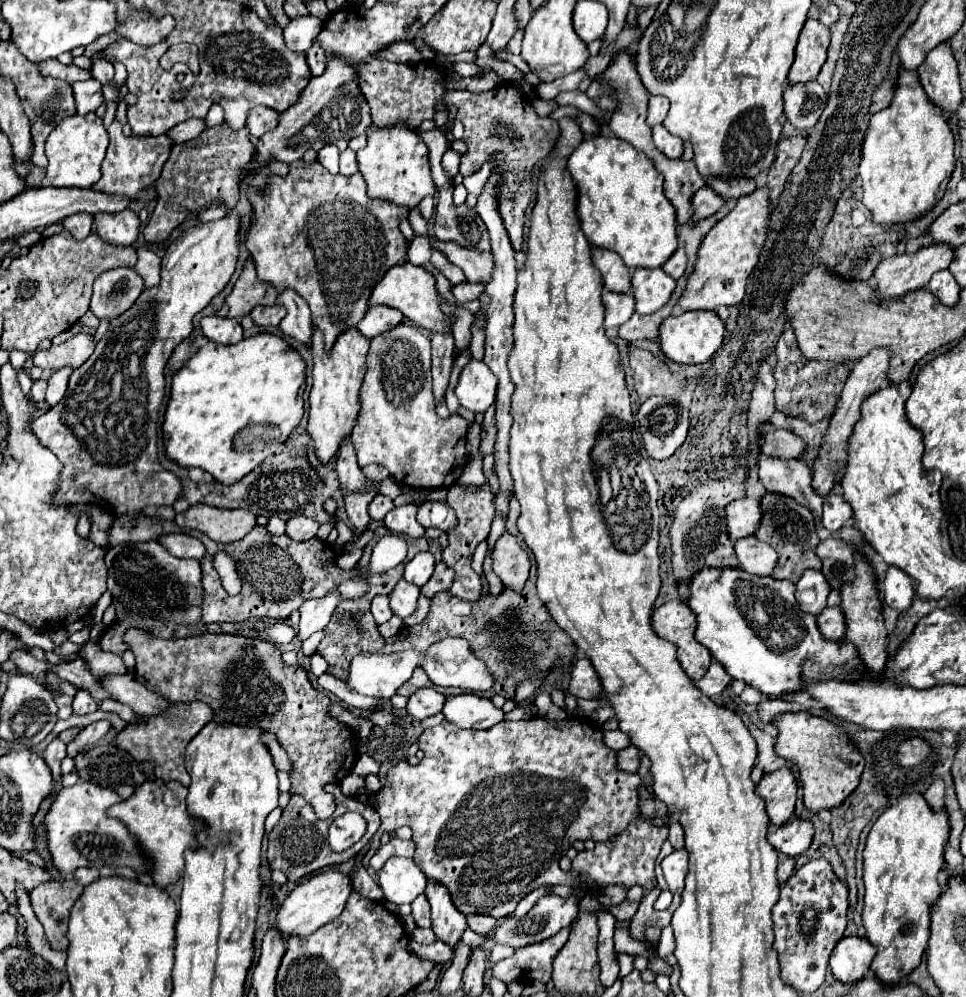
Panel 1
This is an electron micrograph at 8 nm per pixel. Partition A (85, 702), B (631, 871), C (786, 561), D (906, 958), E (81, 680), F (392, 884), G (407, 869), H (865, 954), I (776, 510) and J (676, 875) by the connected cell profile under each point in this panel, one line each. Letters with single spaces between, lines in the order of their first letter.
A
B
C I
D
E
F G
H
J

